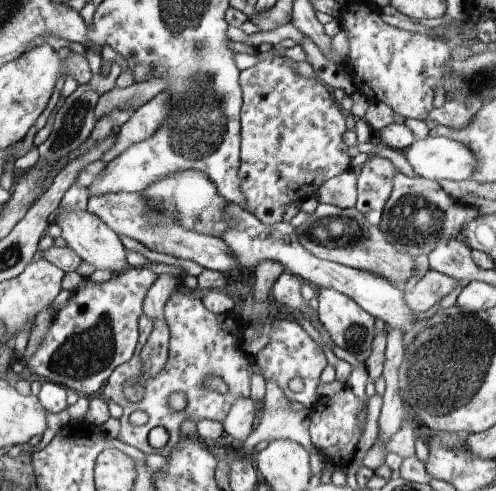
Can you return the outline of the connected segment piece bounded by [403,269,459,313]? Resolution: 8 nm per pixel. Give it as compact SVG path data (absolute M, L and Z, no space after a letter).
M429 270L413 290L404 292L406 305L414 312L426 312L432 306L450 294L458 285L450 276Z

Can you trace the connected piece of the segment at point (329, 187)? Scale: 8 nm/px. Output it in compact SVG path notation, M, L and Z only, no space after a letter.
M352 170L328 180L315 195L319 203L348 210L354 209L359 198L357 179Z

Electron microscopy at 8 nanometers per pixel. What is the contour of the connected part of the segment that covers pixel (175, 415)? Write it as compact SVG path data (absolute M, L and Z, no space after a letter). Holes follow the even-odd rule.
M176 292L166 302L163 309L163 320L169 330L169 350L164 369L154 377L144 376L143 365L141 364L141 352L144 349L147 339L155 330L155 322L145 313L139 320L139 347L132 360L112 372L111 379L99 393L106 402L112 401L124 408L124 416L119 420L121 423L120 434L117 439L122 443L131 445L134 449L141 451L146 455L157 454L162 457L168 457L170 452L181 440L180 424L182 420L189 419L197 423L199 420L222 420L227 419L227 415L233 408L237 398L250 397L250 374L261 374L259 367L255 364L254 356L242 354L241 350L236 348L236 320L234 313L213 314L209 312L201 300L192 298L191 294L180 294ZM131 377L141 377L143 379L145 394L140 404L130 404L124 397L122 388L126 380ZM209 377L221 379L229 389L226 394L215 392L208 389L205 383ZM202 386L202 390L200 390ZM172 394L184 394L187 406L184 410L176 411L169 408L169 399ZM136 411L145 411L150 420L146 425L134 427L129 422L131 413ZM161 426L168 431L170 439L164 448L152 448L148 441L149 432L152 428Z

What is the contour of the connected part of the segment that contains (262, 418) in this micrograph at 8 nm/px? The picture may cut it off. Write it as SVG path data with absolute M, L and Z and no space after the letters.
M272 382L266 383L266 396L261 403L263 410L259 413L255 428L239 452L253 461L254 448L260 442L275 439L289 439L298 442L309 454L313 447L309 434L308 410L300 413L290 410L291 401L286 399L283 391Z

